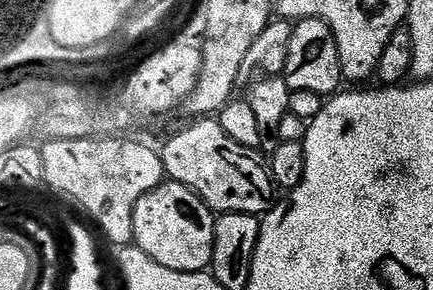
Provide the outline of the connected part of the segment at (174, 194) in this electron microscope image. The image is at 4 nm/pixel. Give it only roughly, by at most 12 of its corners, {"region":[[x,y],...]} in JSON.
{"region":[[164,180],[133,211],[134,244],[167,271],[202,273],[216,214]]}

